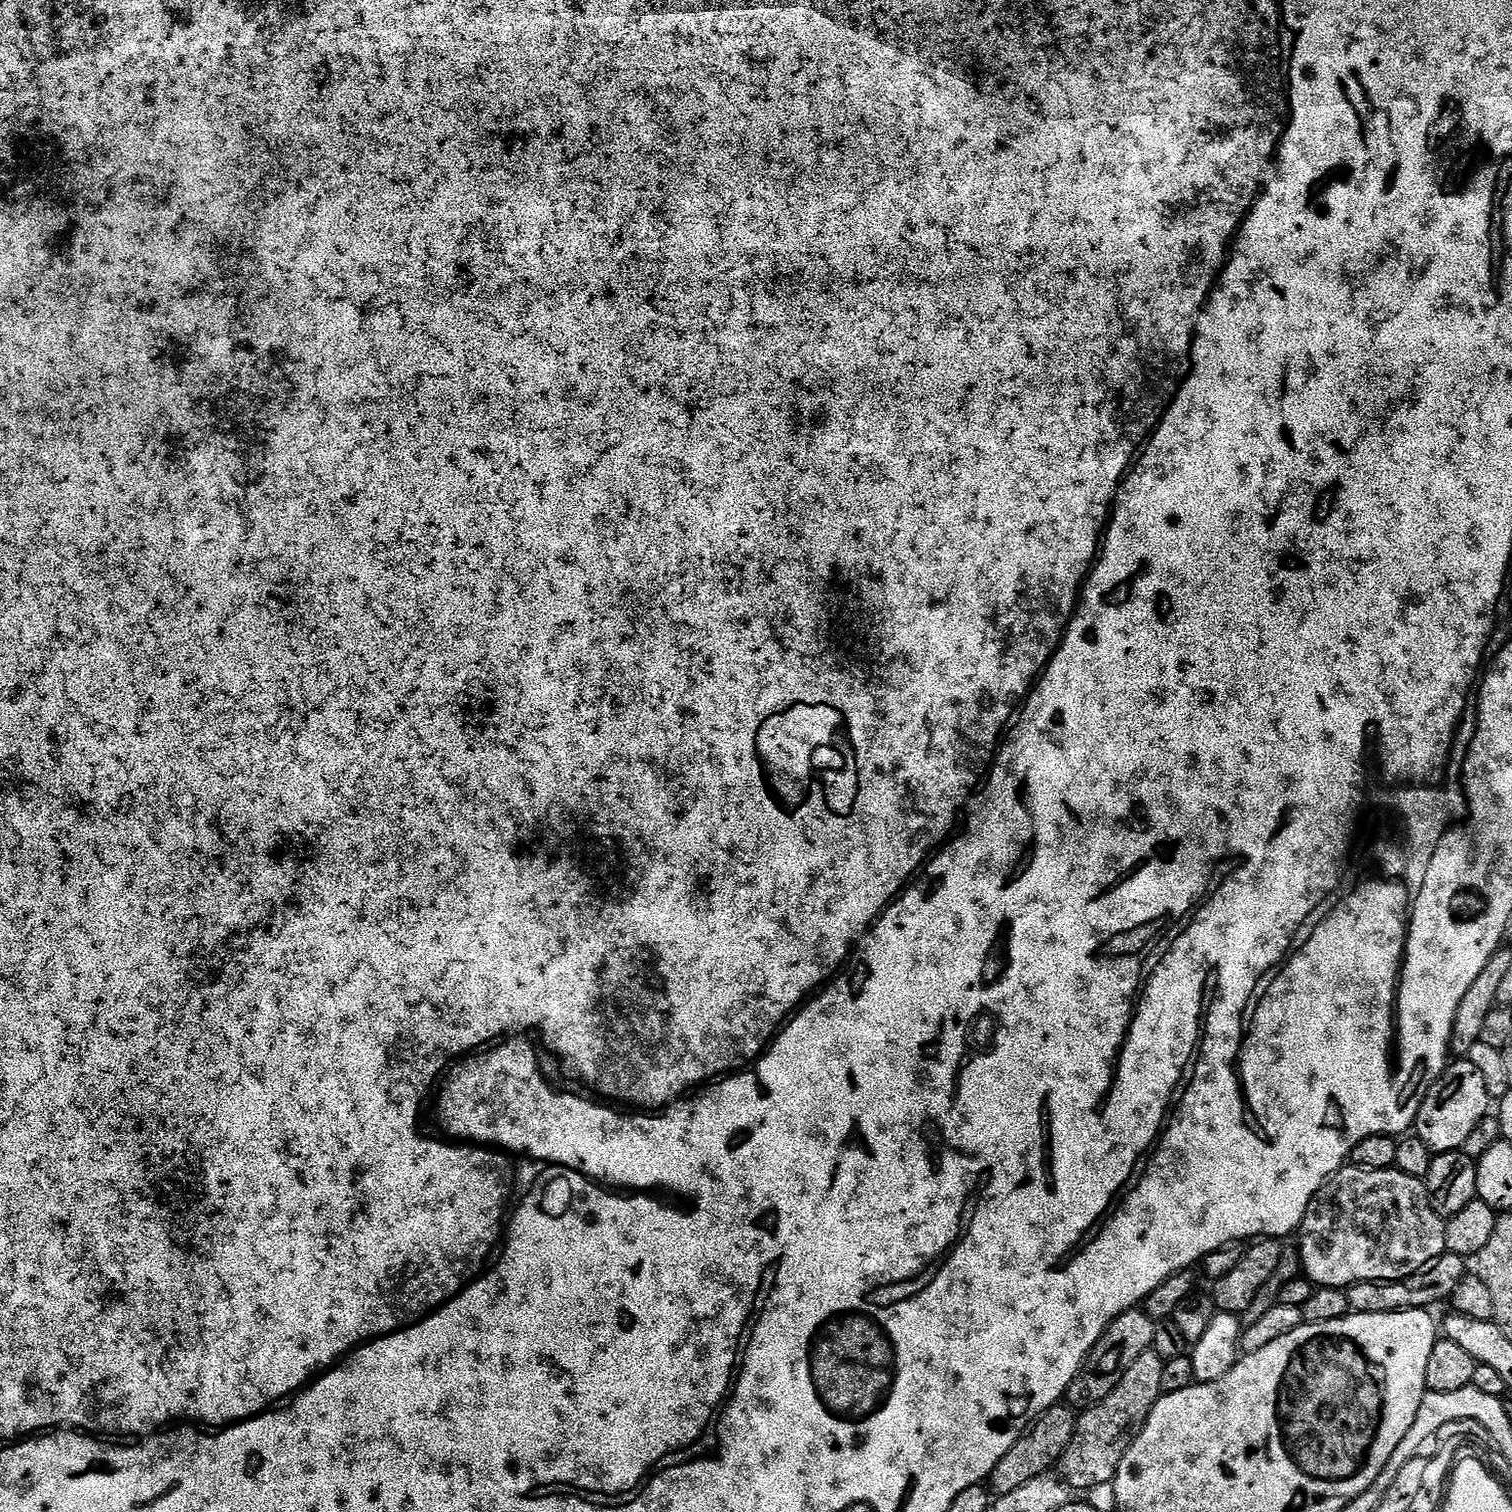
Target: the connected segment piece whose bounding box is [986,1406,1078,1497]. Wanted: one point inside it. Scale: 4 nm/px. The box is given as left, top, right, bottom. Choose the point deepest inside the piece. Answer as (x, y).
(1038, 1452)

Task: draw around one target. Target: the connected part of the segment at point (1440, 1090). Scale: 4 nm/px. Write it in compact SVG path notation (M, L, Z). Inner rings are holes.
M1466 1058L1453 1059L1434 1082L1434 1086L1430 1086L1426 1098L1421 1102L1414 1125L1415 1135L1426 1142L1433 1154L1461 1151L1474 1126L1478 1126L1478 1122L1489 1115L1488 1104L1490 1105L1490 1097L1486 1090L1486 1081L1482 1079L1482 1073L1474 1067L1474 1062Z

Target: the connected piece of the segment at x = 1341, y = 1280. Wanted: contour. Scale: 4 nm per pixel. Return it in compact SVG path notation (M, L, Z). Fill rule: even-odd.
M1345 1166L1333 1174L1310 1202L1298 1229L1298 1251L1303 1275L1313 1285L1322 1288L1343 1288L1362 1282L1405 1280L1410 1274L1421 1272L1448 1251L1446 1220L1439 1216L1428 1201L1424 1180L1405 1172L1383 1168L1371 1172L1365 1168Z

